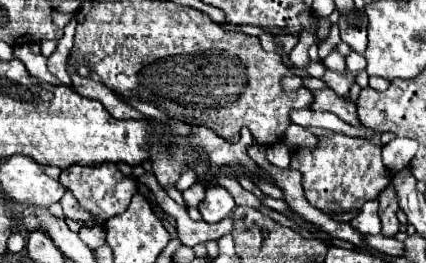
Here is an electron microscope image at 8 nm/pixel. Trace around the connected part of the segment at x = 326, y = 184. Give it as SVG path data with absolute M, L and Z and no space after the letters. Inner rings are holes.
M310 127L308 131L318 137L318 145L314 149L294 151L290 169L298 169L302 173L304 197L322 213L336 215L358 209L368 199L376 199L384 191L384 187L390 185L390 173L382 163L380 145L318 127Z

